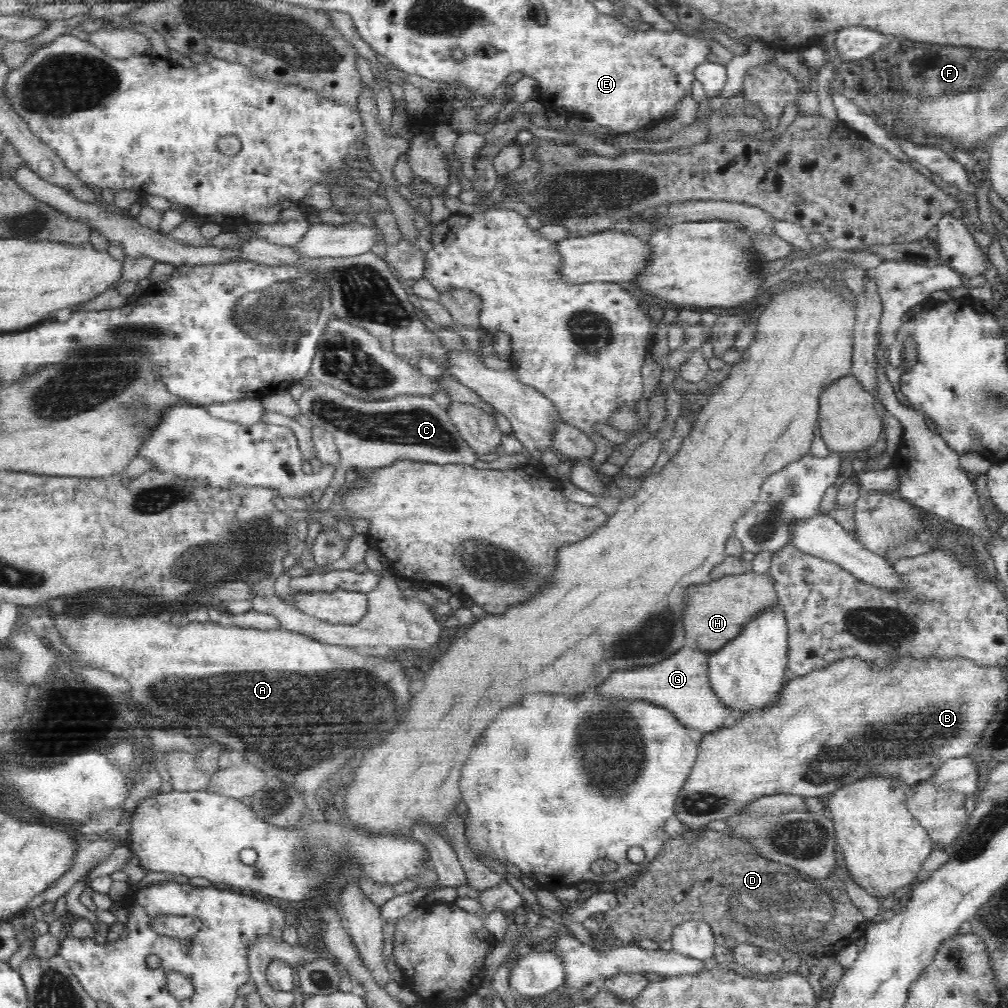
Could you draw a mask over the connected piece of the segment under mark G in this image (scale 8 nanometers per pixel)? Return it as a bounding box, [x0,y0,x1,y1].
[594,644,730,734]

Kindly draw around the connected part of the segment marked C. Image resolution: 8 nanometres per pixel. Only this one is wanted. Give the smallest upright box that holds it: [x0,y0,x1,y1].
[298,383,476,510]

